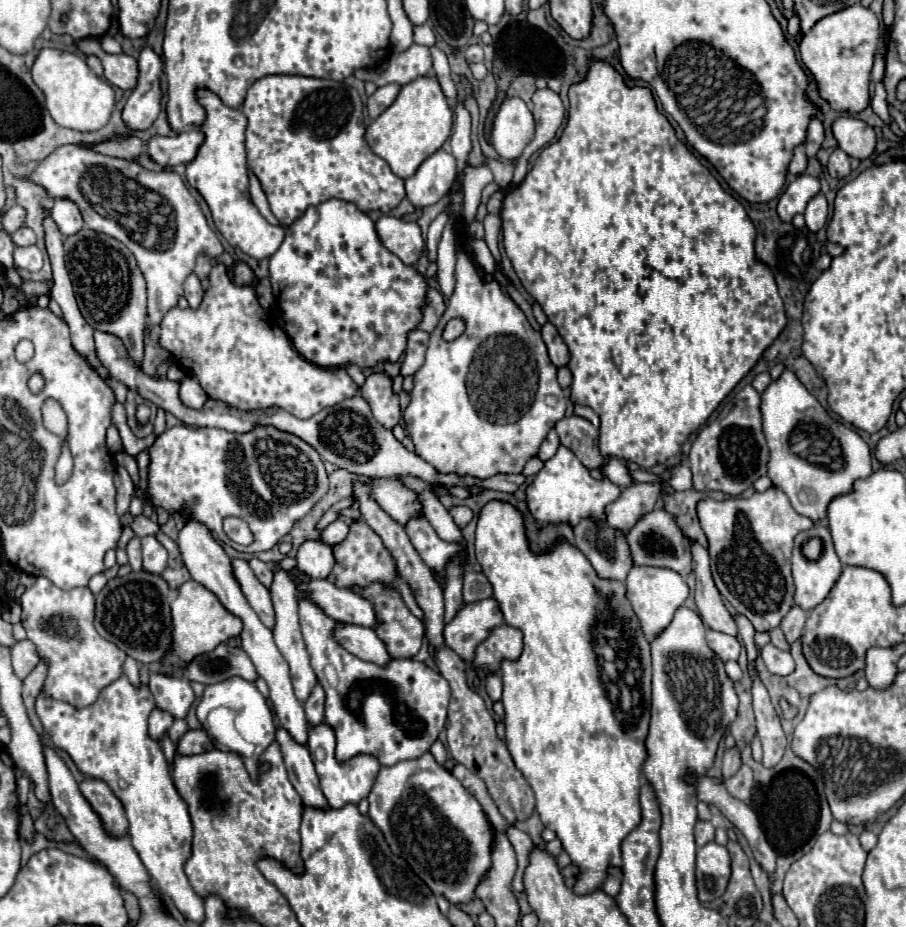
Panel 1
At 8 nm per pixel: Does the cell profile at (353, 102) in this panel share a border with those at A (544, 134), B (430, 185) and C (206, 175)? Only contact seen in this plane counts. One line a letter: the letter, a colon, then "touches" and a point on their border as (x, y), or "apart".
A: apart
B: touches (404, 188)
C: touches (244, 137)

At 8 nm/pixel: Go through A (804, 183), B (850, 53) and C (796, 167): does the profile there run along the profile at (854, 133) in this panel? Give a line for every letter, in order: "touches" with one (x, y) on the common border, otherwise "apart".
A: apart
B: touches (850, 114)
C: apart

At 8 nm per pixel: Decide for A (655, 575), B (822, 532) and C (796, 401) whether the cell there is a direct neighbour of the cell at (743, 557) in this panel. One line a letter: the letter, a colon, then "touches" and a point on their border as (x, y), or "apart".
A: apart
B: touches (790, 562)
C: touches (792, 505)

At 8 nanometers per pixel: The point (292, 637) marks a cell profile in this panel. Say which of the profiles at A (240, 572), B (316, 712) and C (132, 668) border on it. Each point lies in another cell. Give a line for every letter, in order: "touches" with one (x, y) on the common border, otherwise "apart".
A: touches (272, 608)
B: touches (310, 693)
C: apart

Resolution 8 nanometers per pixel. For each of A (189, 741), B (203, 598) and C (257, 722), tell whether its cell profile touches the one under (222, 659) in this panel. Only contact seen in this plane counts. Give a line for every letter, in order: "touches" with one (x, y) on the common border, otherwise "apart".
A: apart
B: touches (203, 654)
C: touches (231, 677)

